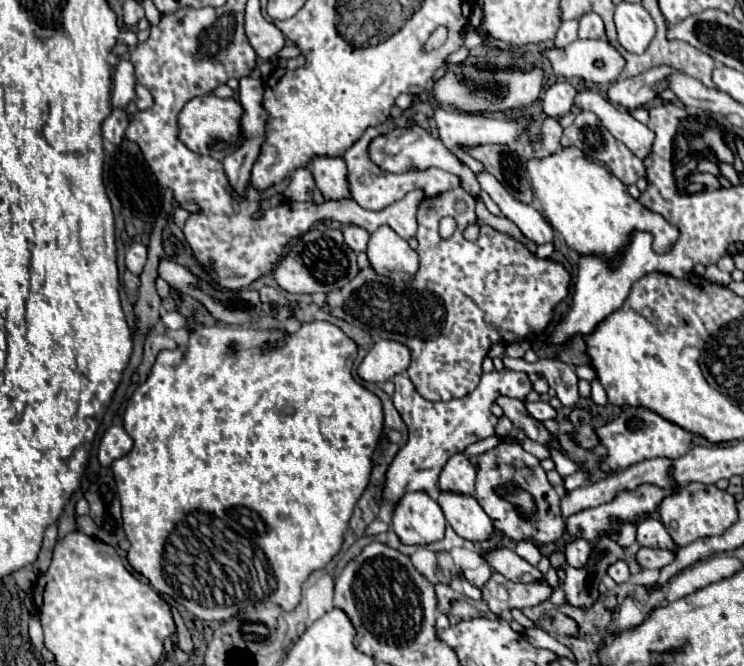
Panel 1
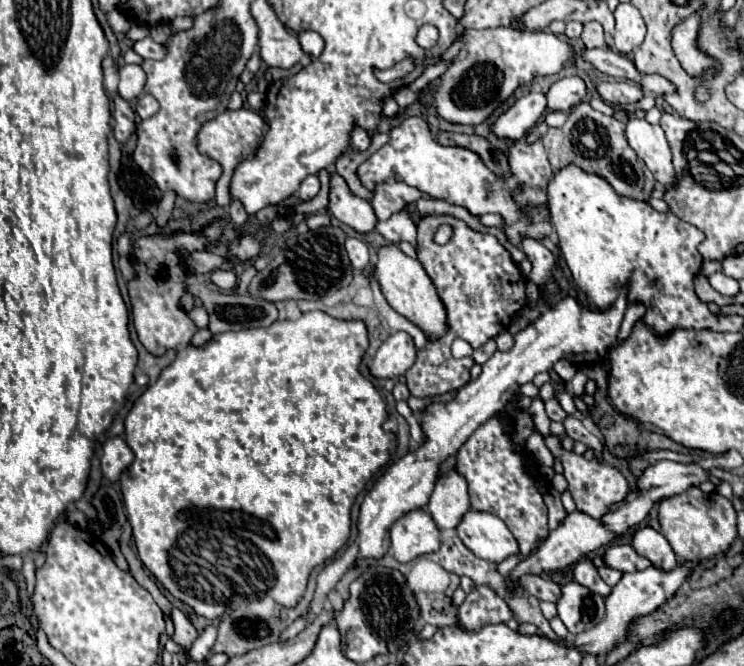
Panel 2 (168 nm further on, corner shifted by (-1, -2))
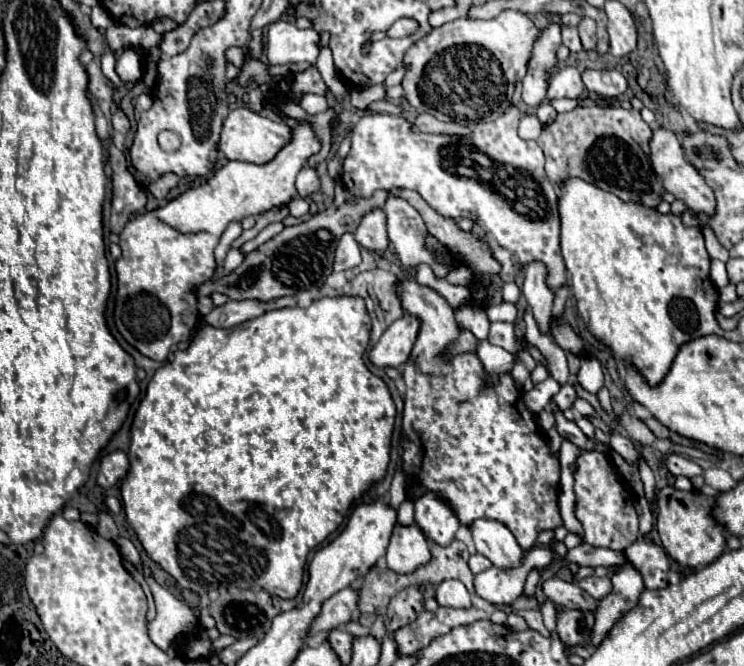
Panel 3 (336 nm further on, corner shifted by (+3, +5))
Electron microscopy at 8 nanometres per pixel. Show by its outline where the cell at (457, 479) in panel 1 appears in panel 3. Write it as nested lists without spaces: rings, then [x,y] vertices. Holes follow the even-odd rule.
[[[427,493],[415,501],[415,523],[427,539],[441,547],[447,547],[459,529],[459,519],[451,507],[433,493]]]

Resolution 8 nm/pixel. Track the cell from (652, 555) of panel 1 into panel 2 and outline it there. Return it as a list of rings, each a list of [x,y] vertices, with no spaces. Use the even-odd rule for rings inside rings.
[[[611,544],[605,550],[605,564],[621,572],[639,572],[653,566],[645,556],[637,554],[629,544]]]

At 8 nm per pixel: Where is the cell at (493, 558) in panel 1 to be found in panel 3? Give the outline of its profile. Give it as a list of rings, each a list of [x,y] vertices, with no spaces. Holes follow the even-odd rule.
[[[557,577],[543,581],[545,595],[563,609],[579,609],[579,611],[595,611],[597,601],[583,593],[583,589],[577,583],[567,583]]]

